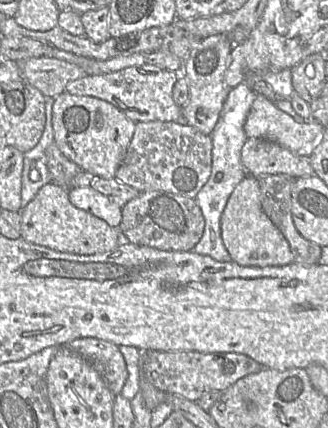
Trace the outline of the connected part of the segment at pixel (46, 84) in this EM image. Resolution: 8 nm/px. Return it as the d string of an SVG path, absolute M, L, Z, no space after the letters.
M51 57L29 58L16 63L19 66L23 80L38 89L44 97L56 98L65 91L68 83L87 76L80 67Z

